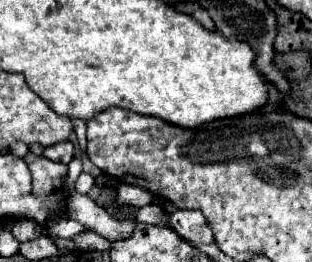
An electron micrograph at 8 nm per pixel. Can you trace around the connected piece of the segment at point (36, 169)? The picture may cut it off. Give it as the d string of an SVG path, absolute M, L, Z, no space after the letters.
M27 153L25 163L29 165L29 171L33 175L35 197L47 197L61 191L61 185L67 175L67 165L49 161L47 157L37 157L33 153Z

